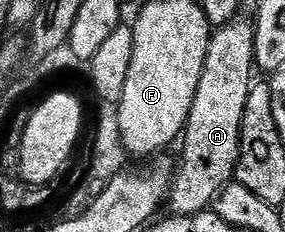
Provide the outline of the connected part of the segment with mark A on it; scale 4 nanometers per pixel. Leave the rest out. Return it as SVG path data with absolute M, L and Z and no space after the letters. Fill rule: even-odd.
M238 17L233 23L217 28L210 36L204 73L200 77L186 129L180 139L182 164L181 161L177 164L173 186L170 188L168 207L171 207L174 215L198 215L207 210L235 178L244 105L248 105L248 93L256 72L255 34L255 24L245 23L242 17Z

